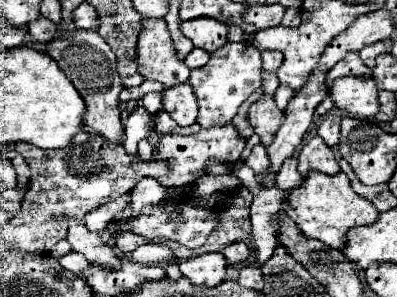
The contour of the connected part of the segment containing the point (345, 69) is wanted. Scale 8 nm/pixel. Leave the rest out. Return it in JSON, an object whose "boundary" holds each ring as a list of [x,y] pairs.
{"boundary":[[[350,52],[327,72],[327,88],[331,88],[333,80],[343,76],[371,76],[371,70],[363,63],[358,52]]]}

